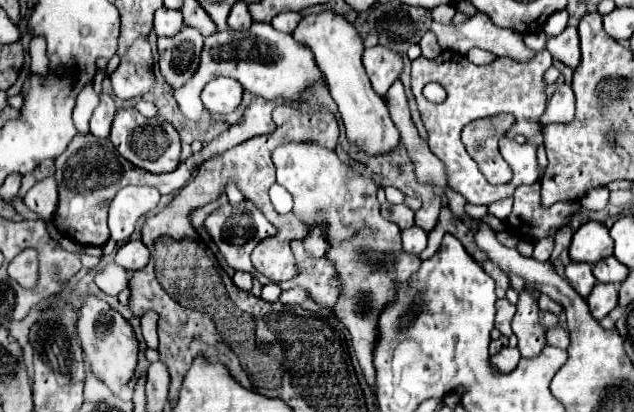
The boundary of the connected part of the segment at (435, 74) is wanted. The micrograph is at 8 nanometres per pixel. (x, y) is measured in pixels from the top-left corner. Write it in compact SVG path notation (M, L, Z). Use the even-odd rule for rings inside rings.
M443 51L437 59L419 57L413 61L411 71L411 87L413 95L419 105L419 113L423 119L423 125L429 133L429 147L433 149L433 155L441 159L447 173L447 183L453 187L453 191L459 191L465 195L465 199L473 205L491 205L495 201L507 199L513 195L515 187L523 183L535 183L541 175L541 169L537 165L537 145L543 141L539 118L547 107L547 83L543 79L545 71L551 67L551 55L537 55L535 61L521 65L509 57L497 57L491 65L477 67L467 61L467 57ZM435 81L441 83L447 91L447 99L439 105L429 103L423 99L421 89L425 83ZM497 113L511 113L515 115L515 125L509 133L505 133L499 140L499 150L504 160L513 169L513 181L509 185L491 185L485 175L479 171L477 163L471 159L471 155L461 145L461 129L479 117L489 117ZM515 135L525 135L527 143L519 145L513 141Z

